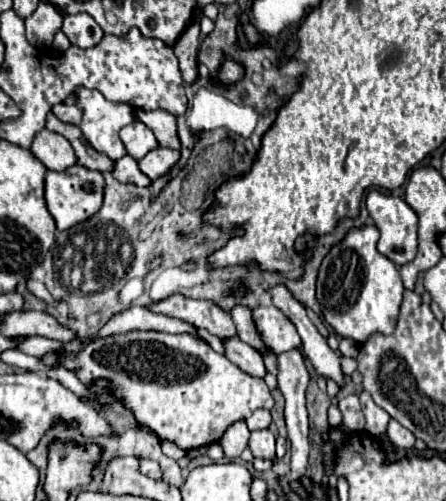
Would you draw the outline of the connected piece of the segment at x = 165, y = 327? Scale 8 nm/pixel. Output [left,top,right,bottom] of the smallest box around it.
[98,306,198,338]

